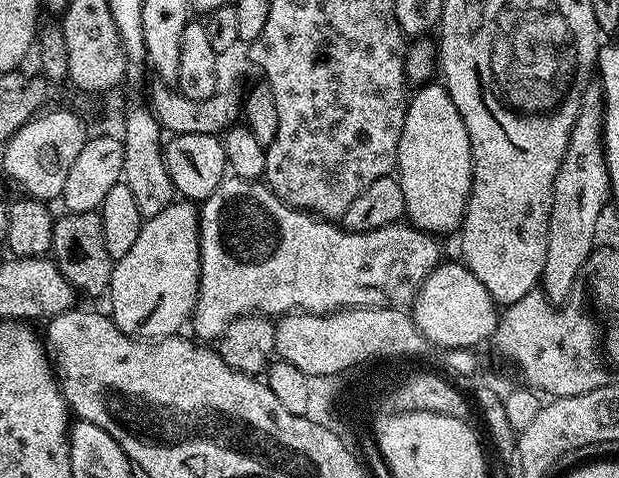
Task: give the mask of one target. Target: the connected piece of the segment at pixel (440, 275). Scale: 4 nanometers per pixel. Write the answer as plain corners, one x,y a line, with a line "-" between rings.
462,262
439,263
415,293
409,312
415,317
415,324
426,338
428,345
435,347
436,344
439,350
474,349
479,346
475,344
481,343
482,340
490,341
495,335
495,328
501,315
489,290
485,290
485,286
477,282
475,275

